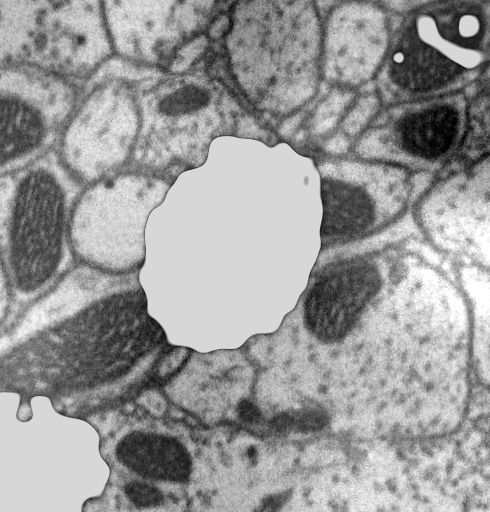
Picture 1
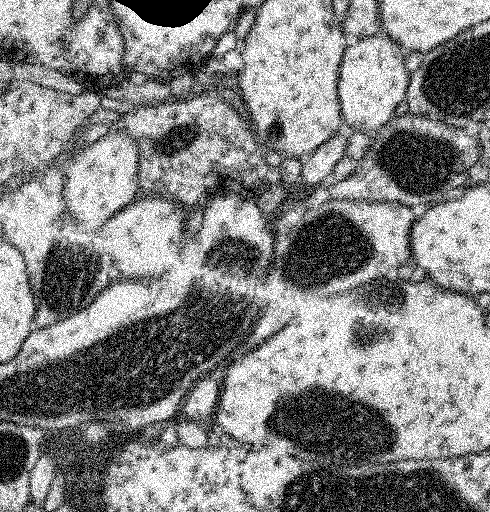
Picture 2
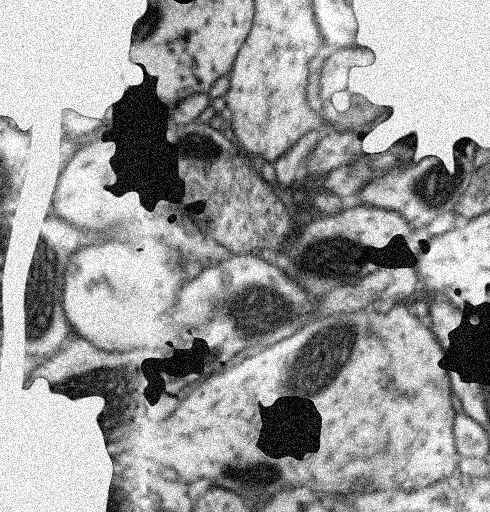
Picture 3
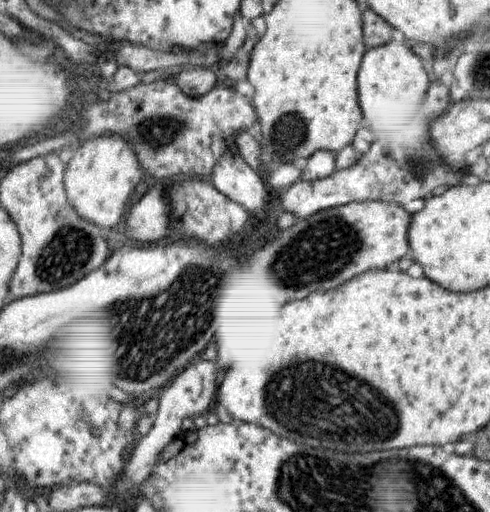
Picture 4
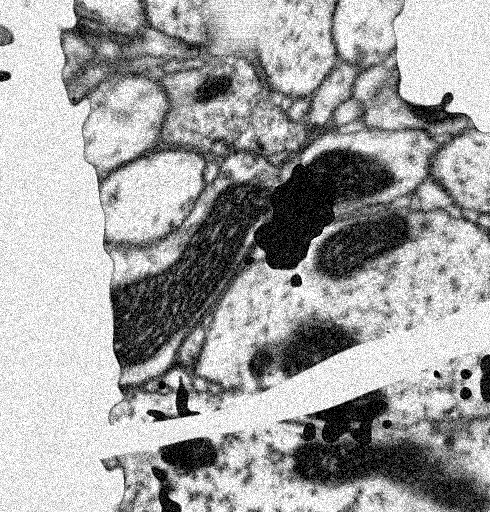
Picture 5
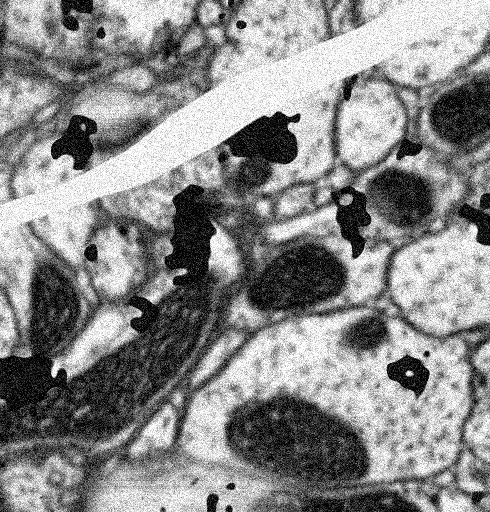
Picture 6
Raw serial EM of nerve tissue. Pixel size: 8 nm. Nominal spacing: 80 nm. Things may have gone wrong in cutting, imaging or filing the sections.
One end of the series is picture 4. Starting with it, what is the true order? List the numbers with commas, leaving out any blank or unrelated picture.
4, 6, 2, 5, 1, 3

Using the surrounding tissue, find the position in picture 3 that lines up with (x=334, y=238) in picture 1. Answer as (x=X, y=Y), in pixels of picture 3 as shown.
(x=325, y=292)

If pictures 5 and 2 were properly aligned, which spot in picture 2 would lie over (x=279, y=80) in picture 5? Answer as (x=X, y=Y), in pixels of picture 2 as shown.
(x=278, y=127)

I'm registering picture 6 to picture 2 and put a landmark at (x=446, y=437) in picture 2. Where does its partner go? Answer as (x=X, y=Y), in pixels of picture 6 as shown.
(x=402, y=464)

